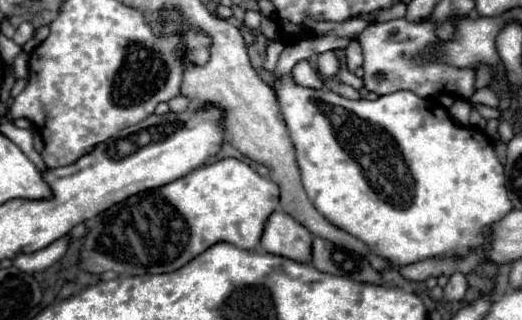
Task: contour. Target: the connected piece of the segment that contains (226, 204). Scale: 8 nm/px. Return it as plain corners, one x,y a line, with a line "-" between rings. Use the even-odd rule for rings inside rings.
221,159
211,165
199,167
189,175
167,183
165,187
139,193
119,205
113,205
95,221
89,223
87,241
81,251
81,267
91,273
115,271
119,275
149,275
149,273
171,273
181,269
193,257
211,245
225,241
245,251
257,251
261,235
269,215
279,205
279,187
261,177
245,161

